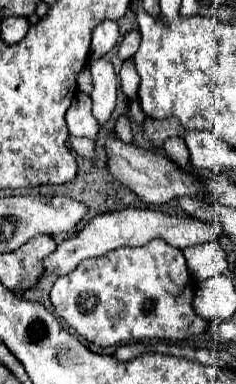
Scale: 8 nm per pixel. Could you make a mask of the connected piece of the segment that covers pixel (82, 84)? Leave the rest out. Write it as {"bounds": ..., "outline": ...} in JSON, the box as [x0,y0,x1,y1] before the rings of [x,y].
{"bounds":[77,61,93,95],"outline":[[[91,61],[77,74],[77,90],[83,94],[89,95],[93,90],[93,81],[90,73]]]}

